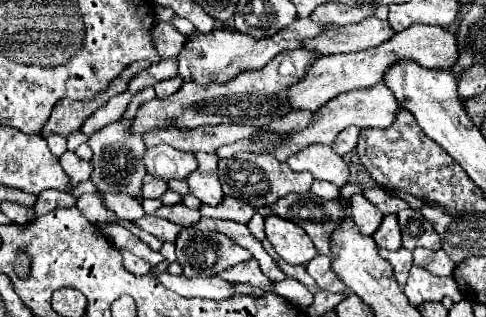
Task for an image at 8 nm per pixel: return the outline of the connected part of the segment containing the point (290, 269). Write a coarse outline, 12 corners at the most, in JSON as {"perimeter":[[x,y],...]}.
{"perimeter":[[282,259],[278,263],[288,277],[302,281],[306,289],[318,293],[304,265],[290,265]]}

